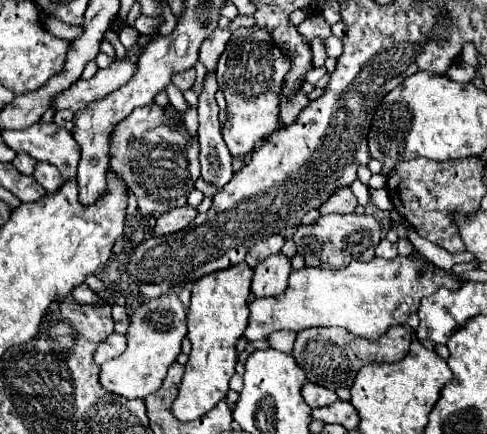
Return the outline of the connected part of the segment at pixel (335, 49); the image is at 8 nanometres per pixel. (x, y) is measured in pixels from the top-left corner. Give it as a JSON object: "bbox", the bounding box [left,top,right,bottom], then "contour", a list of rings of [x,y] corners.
{"bbox":[324,36,342,58],"contour":[[[336,36],[326,38],[324,44],[326,44],[326,54],[328,54],[330,58],[338,58],[338,56],[342,54],[342,40],[338,40]]]}

